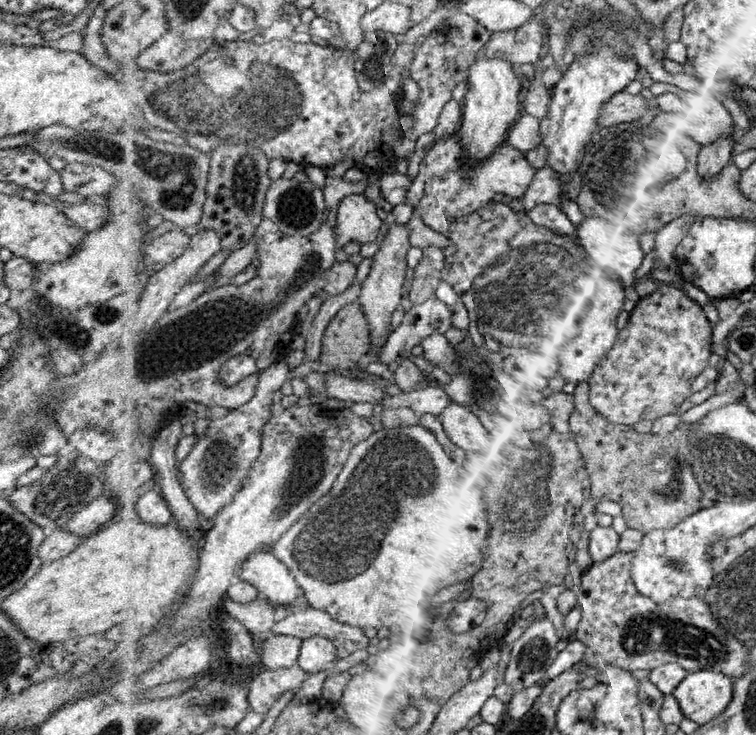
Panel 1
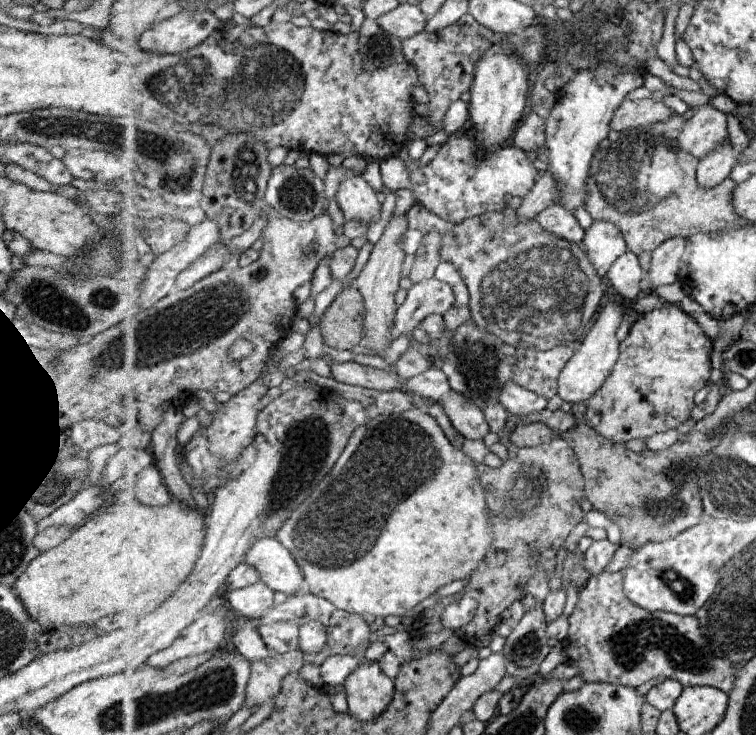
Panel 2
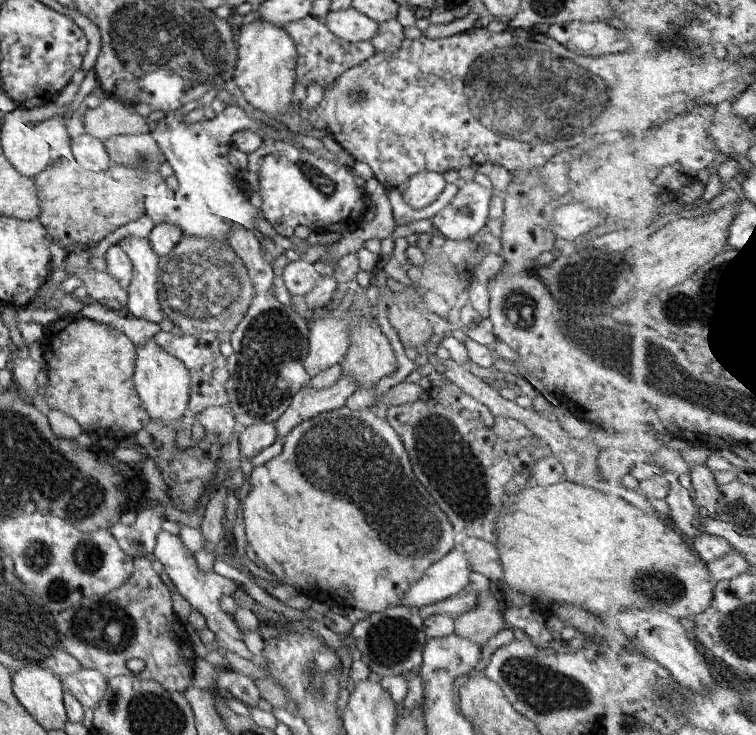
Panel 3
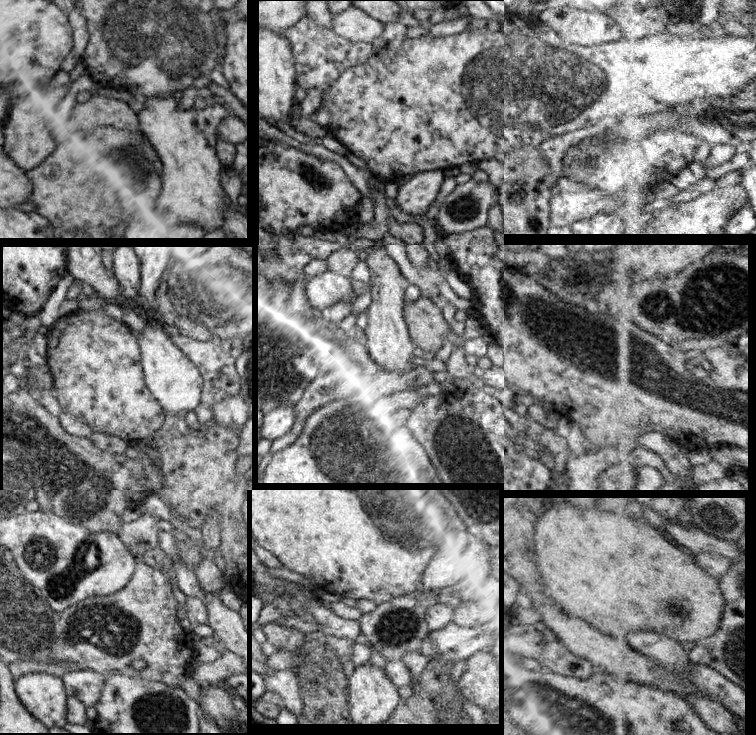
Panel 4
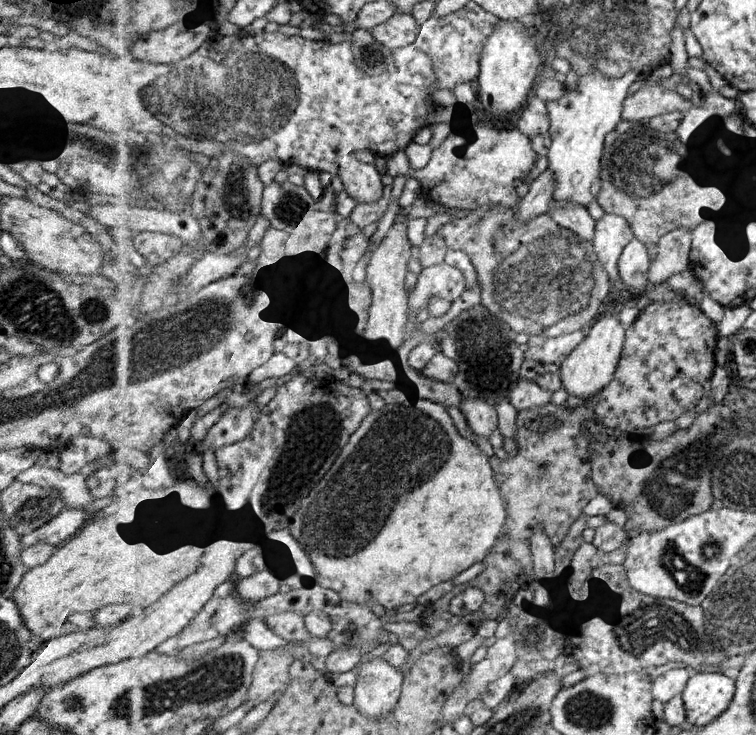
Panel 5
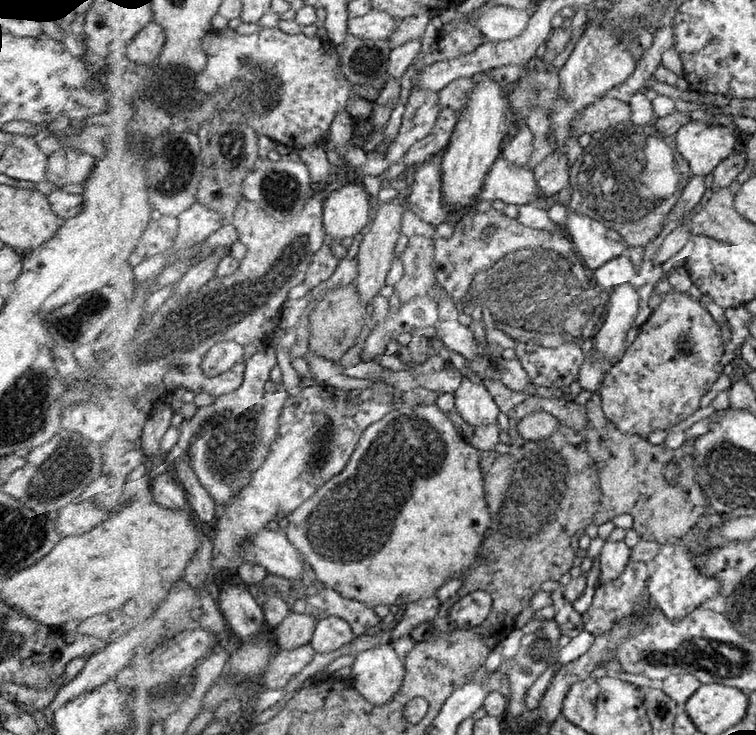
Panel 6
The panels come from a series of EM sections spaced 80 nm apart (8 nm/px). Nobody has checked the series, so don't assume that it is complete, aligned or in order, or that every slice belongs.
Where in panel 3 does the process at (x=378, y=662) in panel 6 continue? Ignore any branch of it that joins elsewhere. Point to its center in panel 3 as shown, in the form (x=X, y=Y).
(x=367, y=714)

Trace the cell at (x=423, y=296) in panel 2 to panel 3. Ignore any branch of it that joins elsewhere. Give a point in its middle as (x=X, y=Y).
(x=299, y=277)

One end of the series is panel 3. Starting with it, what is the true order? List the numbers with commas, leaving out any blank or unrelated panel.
3, 4, 5, 2, 1, 6

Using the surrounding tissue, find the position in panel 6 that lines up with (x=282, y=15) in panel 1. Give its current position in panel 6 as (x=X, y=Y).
(x=271, y=3)

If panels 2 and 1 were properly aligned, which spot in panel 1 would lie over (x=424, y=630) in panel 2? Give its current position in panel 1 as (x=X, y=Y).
(x=428, y=631)

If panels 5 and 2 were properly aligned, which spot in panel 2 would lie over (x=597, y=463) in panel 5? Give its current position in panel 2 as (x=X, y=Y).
(x=590, y=475)

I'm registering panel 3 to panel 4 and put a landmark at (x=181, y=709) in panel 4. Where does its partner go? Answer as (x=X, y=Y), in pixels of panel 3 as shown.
(x=179, y=710)

